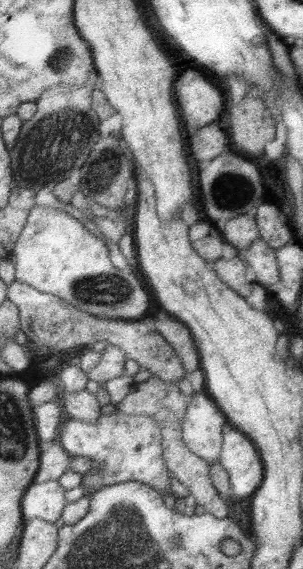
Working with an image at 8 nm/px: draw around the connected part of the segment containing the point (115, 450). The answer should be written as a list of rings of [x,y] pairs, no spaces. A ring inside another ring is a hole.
[[[116,412],[112,416],[100,416],[94,422],[68,418],[62,424],[58,444],[70,454],[70,458],[84,458],[92,464],[90,470],[82,474],[80,482],[80,488],[86,490],[88,498],[98,492],[98,488],[120,482],[142,482],[160,492],[162,498],[172,496],[172,476],[162,460],[162,432],[150,416],[126,416]]]

